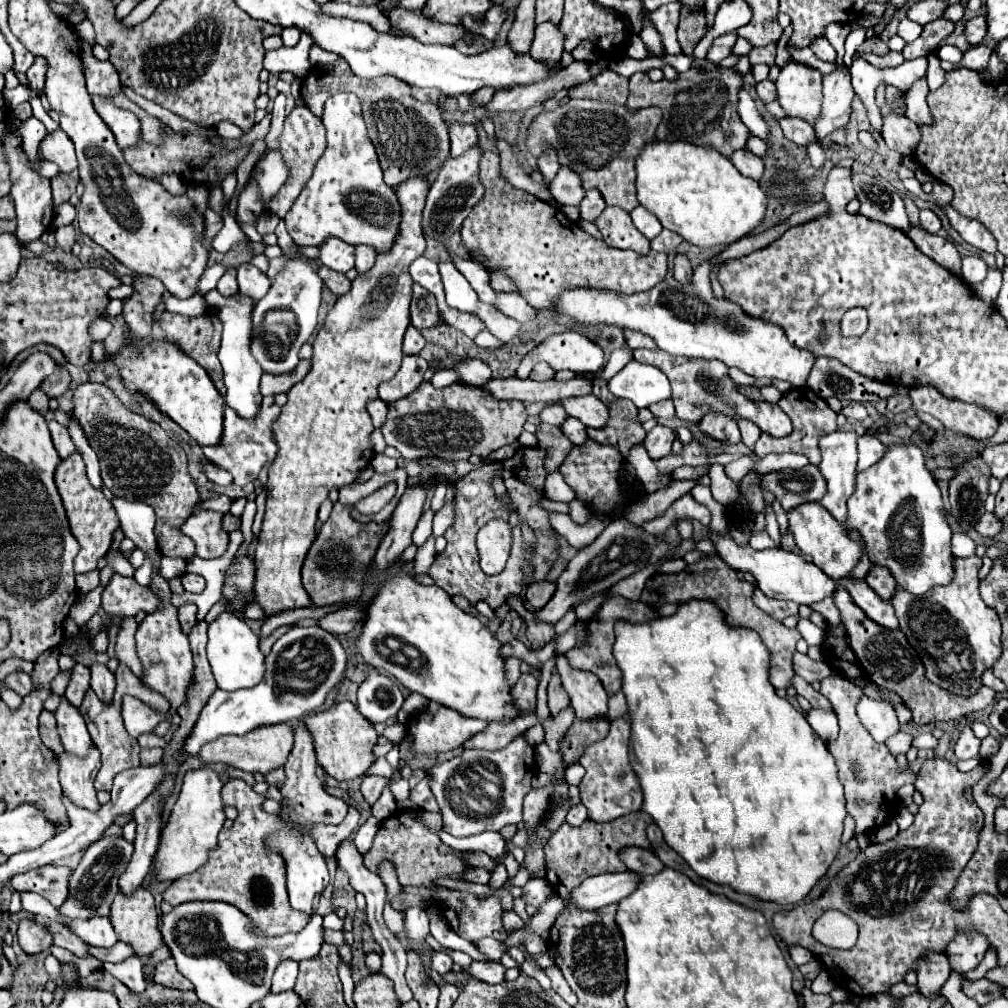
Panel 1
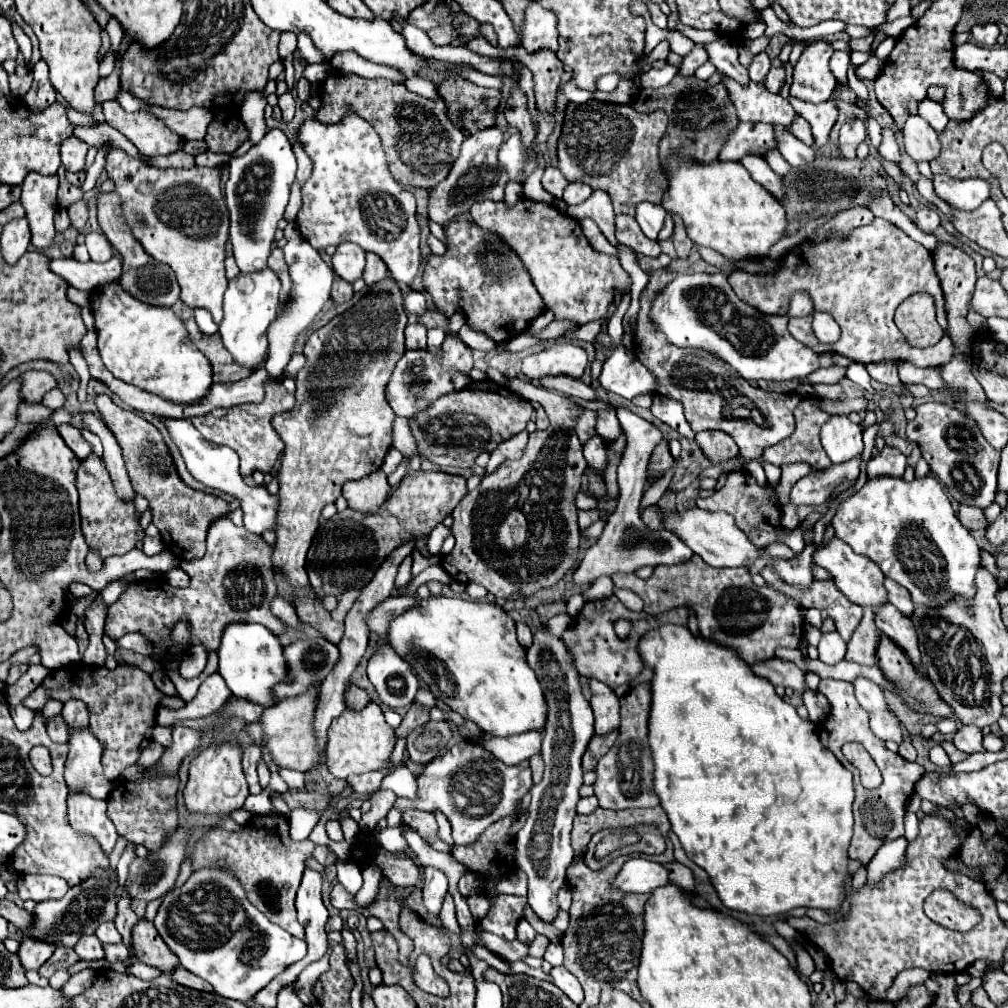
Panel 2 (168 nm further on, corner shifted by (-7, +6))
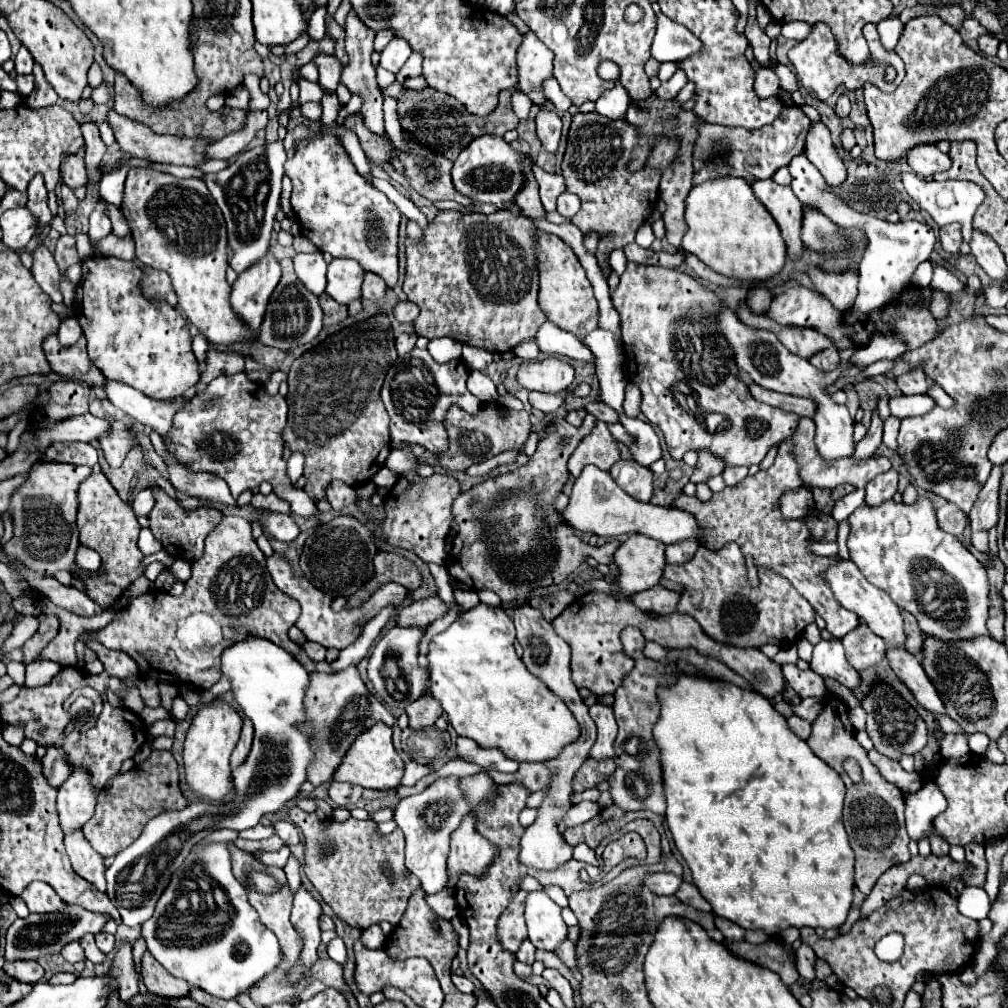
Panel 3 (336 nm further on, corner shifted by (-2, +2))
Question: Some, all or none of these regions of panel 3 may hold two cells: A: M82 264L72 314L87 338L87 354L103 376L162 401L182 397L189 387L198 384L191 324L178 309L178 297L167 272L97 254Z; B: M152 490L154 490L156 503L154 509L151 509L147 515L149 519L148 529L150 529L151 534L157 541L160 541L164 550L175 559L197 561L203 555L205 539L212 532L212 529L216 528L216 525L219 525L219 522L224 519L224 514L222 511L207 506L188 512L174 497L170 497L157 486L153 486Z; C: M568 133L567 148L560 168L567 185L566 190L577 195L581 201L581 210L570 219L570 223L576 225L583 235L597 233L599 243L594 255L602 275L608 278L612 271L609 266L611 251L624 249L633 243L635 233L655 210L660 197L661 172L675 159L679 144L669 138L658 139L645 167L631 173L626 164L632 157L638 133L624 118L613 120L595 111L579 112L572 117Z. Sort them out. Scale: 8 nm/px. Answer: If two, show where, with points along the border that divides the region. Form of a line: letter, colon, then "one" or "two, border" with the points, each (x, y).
A: two, border (143, 267), (143, 274), (139, 283), (143, 293), (147, 297), (166, 300), (177, 309)
B: one
C: one

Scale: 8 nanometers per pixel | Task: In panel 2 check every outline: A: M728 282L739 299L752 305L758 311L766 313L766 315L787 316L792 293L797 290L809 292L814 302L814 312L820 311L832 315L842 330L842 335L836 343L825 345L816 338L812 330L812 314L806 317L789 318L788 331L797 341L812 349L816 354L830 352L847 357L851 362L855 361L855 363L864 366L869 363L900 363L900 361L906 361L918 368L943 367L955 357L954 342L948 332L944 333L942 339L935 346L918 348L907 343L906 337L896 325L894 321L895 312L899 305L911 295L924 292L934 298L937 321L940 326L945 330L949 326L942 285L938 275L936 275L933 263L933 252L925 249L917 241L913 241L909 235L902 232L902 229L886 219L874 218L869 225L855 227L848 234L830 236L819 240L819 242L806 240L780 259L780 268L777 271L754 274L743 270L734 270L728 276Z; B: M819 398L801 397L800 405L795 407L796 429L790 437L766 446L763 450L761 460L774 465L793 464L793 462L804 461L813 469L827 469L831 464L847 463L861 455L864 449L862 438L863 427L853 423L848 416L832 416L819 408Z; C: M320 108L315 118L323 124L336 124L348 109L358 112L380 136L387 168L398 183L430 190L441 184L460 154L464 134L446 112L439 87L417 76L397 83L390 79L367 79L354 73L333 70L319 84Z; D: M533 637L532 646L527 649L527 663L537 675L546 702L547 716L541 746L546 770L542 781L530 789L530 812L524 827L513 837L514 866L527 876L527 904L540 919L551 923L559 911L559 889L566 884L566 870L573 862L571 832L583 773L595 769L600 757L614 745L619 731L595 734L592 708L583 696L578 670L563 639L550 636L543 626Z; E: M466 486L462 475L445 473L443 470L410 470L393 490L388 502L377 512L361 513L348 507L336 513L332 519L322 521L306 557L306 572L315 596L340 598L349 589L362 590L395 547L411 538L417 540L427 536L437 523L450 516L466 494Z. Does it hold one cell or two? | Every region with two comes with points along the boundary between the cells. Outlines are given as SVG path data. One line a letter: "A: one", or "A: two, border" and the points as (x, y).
A: one
B: two, border (832, 416), (820, 428), (819, 432), (821, 447), (831, 463)
C: two, border (405, 82), (405, 86), (411, 91), (431, 100), (441, 100)
D: two, border (595, 734), (586, 745), (580, 760), (580, 764), (585, 771)
E: one

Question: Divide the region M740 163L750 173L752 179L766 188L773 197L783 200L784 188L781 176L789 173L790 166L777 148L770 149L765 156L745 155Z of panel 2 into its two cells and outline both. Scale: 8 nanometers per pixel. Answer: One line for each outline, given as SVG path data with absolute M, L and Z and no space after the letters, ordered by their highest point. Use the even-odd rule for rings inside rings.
M777 148L770 149L769 152L765 154L764 159L766 159L771 169L780 176L789 173L790 168L792 168L786 159L782 157Z
M745 155L740 163L744 165L754 181L766 188L776 199L783 200L784 188L781 176L771 169L764 156Z

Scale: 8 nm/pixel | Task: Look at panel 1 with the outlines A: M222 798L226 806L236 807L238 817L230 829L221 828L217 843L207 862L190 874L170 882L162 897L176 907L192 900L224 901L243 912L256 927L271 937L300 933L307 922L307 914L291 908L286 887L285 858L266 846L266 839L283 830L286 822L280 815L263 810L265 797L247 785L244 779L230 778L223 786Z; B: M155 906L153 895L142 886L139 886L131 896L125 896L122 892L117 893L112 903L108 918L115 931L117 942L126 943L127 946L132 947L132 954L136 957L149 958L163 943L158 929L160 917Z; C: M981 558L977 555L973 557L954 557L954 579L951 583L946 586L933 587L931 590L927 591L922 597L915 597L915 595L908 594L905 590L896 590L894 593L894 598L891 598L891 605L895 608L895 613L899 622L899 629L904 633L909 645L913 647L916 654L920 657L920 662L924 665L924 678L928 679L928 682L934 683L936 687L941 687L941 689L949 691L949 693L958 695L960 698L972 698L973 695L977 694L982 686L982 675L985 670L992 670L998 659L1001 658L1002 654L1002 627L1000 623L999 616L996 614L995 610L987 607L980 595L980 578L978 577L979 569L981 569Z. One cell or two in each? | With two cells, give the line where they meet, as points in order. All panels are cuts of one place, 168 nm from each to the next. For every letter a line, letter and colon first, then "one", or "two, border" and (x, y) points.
A: one
B: one
C: one

